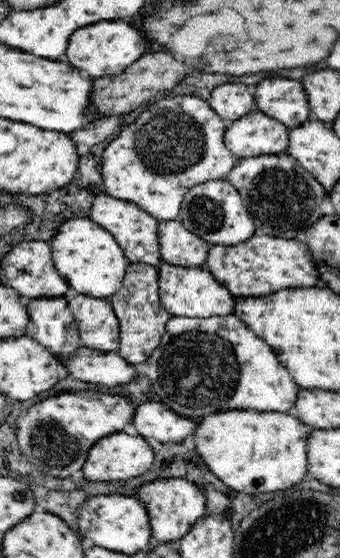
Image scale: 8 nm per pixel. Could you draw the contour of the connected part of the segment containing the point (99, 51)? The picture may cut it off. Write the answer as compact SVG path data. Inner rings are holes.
M99 22L93 26L85 26L81 30L75 30L71 34L67 44L67 62L77 68L85 70L87 74L99 78L101 74L121 74L127 66L137 62L145 54L145 42L143 36L139 36L139 30L135 26L129 26L125 22Z

